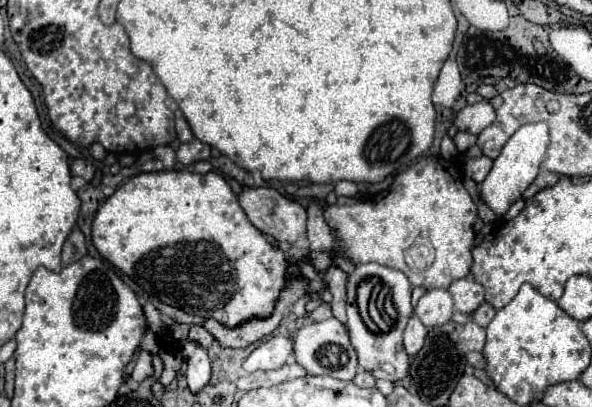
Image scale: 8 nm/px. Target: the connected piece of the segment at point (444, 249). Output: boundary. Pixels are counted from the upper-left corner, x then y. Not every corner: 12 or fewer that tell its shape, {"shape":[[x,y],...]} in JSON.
{"shape":[[439,156],[385,196],[331,204],[355,264],[449,288],[471,266],[477,208]]}

